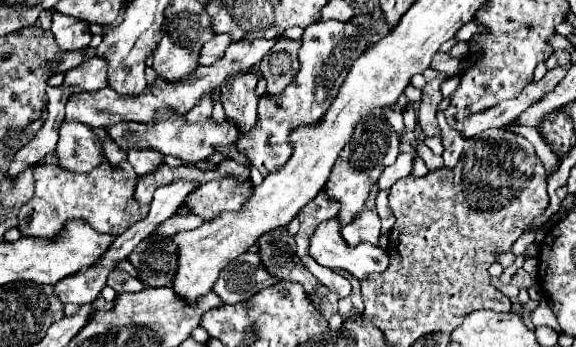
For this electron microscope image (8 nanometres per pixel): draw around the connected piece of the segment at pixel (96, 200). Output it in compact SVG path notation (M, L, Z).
M47 155L43 165L33 169L35 175L35 197L25 203L19 211L19 231L27 237L53 237L57 235L67 219L85 219L99 233L109 233L113 237L127 231L133 223L145 219L149 213L147 205L139 205L133 195L137 187L137 175L129 163L111 165L103 159L91 173L71 173L65 171L55 155Z

